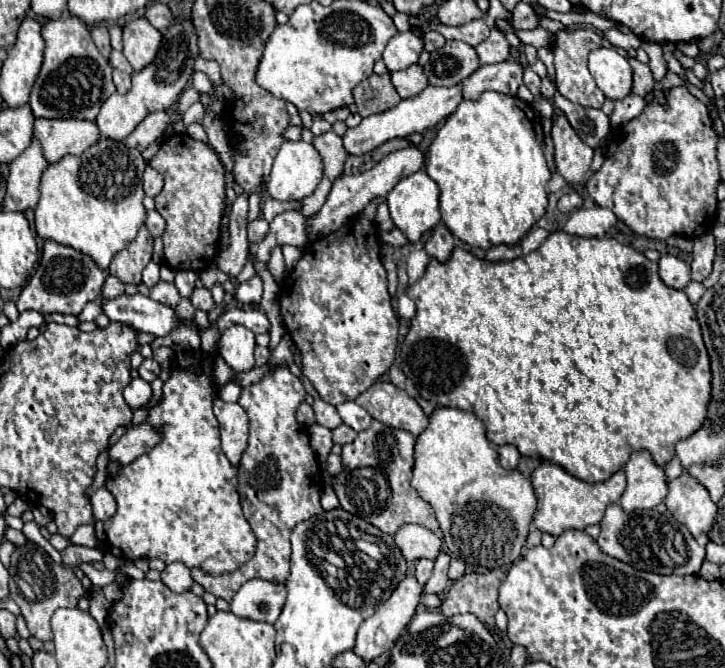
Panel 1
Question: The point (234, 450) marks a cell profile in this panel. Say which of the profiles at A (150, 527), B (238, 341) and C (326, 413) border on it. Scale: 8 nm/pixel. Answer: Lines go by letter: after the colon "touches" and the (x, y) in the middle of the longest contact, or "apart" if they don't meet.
A: touches (219, 435)
B: apart
C: apart

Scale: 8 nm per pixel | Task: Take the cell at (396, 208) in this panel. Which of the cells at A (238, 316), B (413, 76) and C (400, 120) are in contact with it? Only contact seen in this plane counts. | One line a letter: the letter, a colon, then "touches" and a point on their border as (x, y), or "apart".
A: apart
B: apart
C: apart

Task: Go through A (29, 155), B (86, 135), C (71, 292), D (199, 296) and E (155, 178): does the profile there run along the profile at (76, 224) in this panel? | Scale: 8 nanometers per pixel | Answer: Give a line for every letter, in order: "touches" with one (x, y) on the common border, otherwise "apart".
A: touches (39, 185)
B: touches (74, 154)
C: touches (78, 251)
D: apart
E: touches (142, 180)

